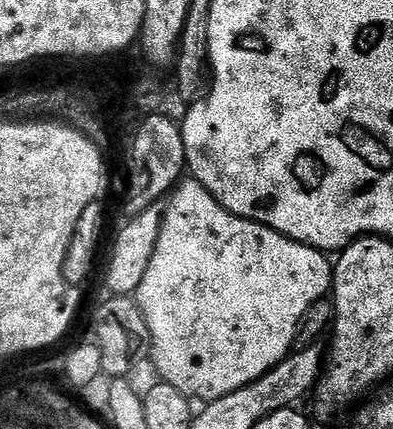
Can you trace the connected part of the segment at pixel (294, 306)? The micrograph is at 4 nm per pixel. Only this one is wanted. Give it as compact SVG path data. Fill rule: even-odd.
M194 179L181 180L171 190L167 201L168 209L163 210L164 222L160 228L158 243L154 247L154 255L150 259L150 267L146 267L146 275L142 275L142 283L136 288L134 296L140 304L140 310L148 324L150 362L152 361L153 367L156 368L155 376L159 380L170 383L170 387L178 387L178 391L182 391L182 395L195 399L197 402L200 400L200 403L207 403L214 399L222 399L226 395L254 383L254 379L262 379L262 375L266 375L266 371L270 371L278 363L282 363L288 358L288 354L293 352L296 345L296 336L301 323L304 322L306 311L310 311L310 307L314 303L323 301L329 296L334 265L331 260L327 261L324 258L327 256L321 250L298 243L286 235L274 231L269 225L260 225L257 221L248 221L244 217L226 211L226 207L219 205L214 199L214 195L210 195L210 191L206 191L206 187L202 187L202 183L198 183Z

